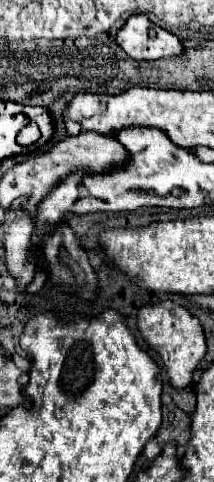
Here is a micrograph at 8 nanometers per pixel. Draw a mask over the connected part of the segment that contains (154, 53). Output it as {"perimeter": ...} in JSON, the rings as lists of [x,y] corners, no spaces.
{"perimeter":[[[130,16],[118,30],[116,42],[134,60],[158,60],[162,56],[184,54],[180,38],[156,26],[146,16]]]}

